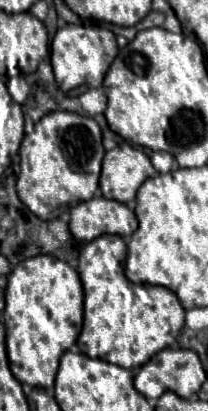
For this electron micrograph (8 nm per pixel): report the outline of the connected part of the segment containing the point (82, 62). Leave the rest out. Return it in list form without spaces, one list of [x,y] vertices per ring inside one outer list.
[[[67,24],[57,30],[51,41],[51,66],[55,72],[57,86],[63,92],[69,92],[79,86],[99,88],[115,56],[117,56],[115,34],[101,26]]]

